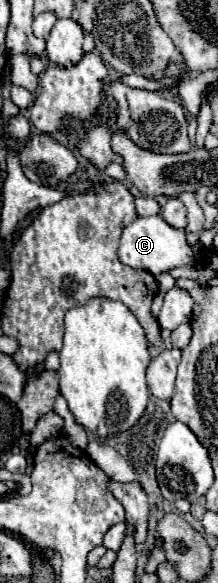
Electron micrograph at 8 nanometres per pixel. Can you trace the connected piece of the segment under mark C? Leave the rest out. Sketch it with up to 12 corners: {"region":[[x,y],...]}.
{"region":[[160,215],[124,225],[118,257],[154,277],[194,261]]}

